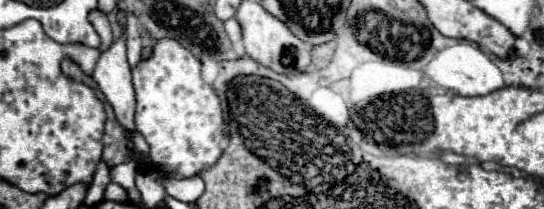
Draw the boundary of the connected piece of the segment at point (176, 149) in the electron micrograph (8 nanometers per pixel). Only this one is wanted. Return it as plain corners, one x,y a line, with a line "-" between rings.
161,38
151,48
151,58
143,58
133,68
133,86
137,96
137,110
135,110
135,128
143,134
147,144
151,146
149,158
155,168
159,168
165,176
171,178
189,178
201,170
211,168
223,148
223,114
221,104
213,88
201,78
201,62
191,54
191,50
183,48
173,38

